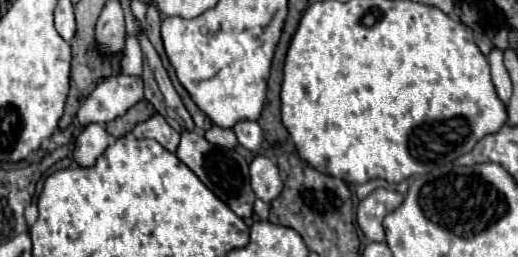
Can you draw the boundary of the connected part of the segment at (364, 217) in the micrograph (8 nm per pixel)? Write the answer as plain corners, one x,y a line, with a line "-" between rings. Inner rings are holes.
375,189
367,199
359,201
357,205
357,225
369,241
385,241
383,231
383,217
387,215
387,189

